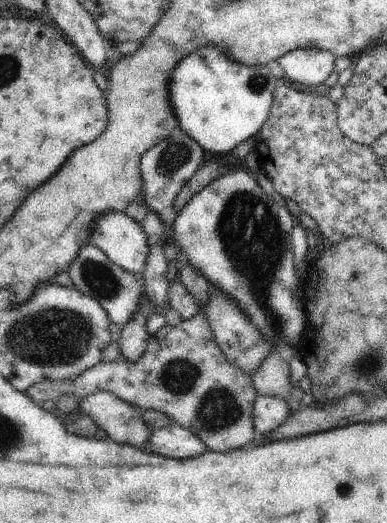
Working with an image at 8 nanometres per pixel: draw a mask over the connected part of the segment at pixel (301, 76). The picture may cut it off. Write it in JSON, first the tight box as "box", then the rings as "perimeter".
{"box":[277,47,335,86],"perimeter":[[[307,47],[288,52],[277,61],[289,80],[307,86],[319,86],[333,72],[335,59],[330,52]]]}

